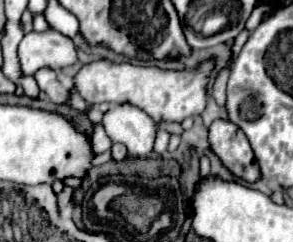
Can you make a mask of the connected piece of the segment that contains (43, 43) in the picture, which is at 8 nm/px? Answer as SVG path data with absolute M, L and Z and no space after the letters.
M31 31L19 43L19 61L23 75L35 75L35 71L45 67L61 71L77 63L77 47L59 31Z

